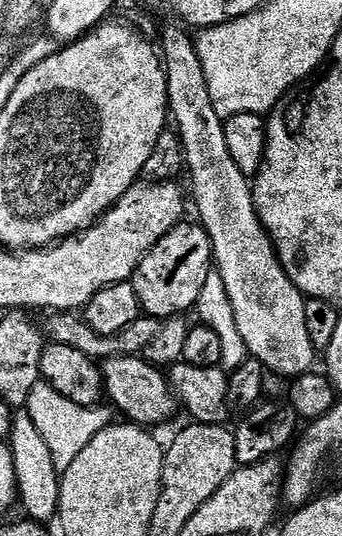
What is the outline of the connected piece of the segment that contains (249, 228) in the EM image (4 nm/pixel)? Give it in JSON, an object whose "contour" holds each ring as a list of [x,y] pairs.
{"contour":[[[182,26],[179,27],[167,27],[163,31],[161,58],[167,73],[167,109],[183,142],[187,162],[185,171],[188,176],[191,174],[191,191],[195,194],[195,207],[199,210],[197,219],[209,233],[213,263],[225,283],[233,313],[236,314],[237,328],[248,347],[250,358],[261,361],[268,372],[276,371],[279,375],[290,377],[308,374],[314,368],[311,366],[315,363],[317,352],[313,341],[309,341],[305,326],[305,296],[295,288],[293,281],[289,281],[275,247],[271,244],[271,238],[255,211],[252,180],[241,173],[241,169],[237,169],[237,164],[229,154],[224,120],[217,109],[213,109],[213,100],[209,98],[209,84],[205,81],[205,69],[201,69],[201,57],[197,57],[195,39],[187,36],[188,32]]]}

